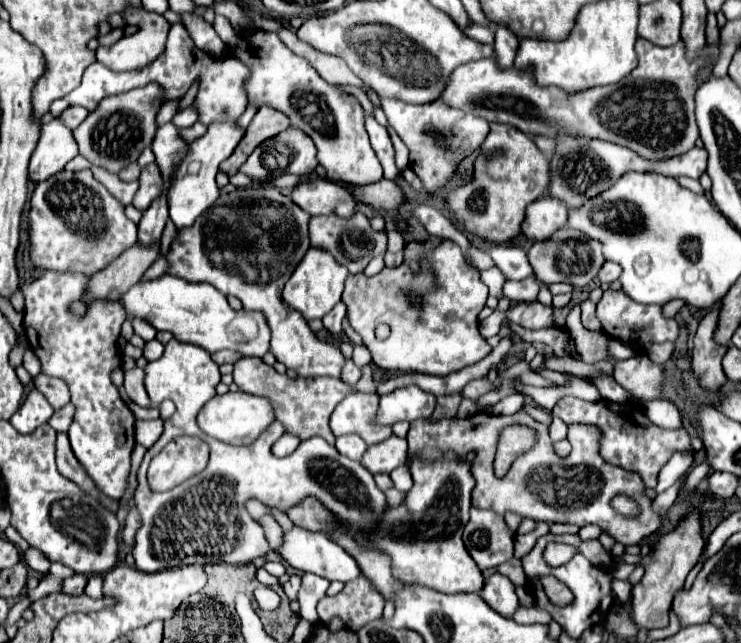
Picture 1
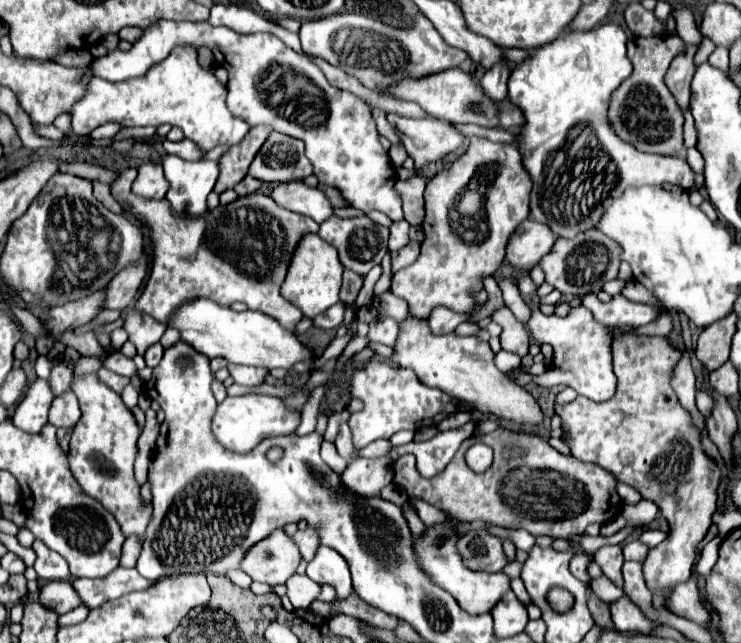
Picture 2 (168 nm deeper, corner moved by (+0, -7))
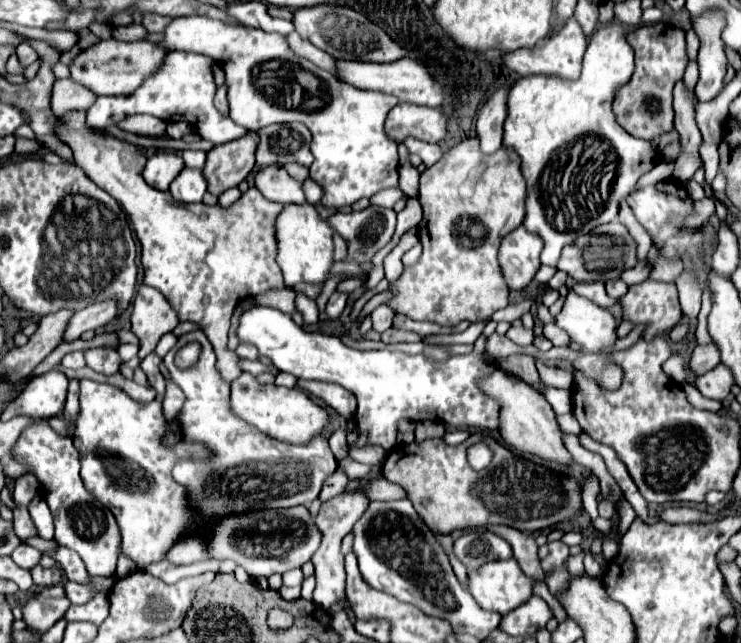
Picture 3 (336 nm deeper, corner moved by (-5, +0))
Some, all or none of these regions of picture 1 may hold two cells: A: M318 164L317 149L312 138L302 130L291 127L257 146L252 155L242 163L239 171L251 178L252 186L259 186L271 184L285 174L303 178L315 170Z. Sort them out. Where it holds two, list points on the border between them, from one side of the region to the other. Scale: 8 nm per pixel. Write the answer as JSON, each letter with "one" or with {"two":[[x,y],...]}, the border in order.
{"A":"one"}

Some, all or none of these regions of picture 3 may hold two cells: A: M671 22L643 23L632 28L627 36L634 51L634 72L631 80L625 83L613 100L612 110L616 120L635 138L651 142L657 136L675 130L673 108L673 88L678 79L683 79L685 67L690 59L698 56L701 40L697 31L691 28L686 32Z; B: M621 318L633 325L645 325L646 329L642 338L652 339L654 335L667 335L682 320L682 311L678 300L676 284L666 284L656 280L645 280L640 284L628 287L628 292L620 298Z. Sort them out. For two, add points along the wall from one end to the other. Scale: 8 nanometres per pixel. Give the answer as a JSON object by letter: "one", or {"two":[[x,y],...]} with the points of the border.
{"A":{"two":[[686,32],[685,49],[689,59]]},"B":"one"}

